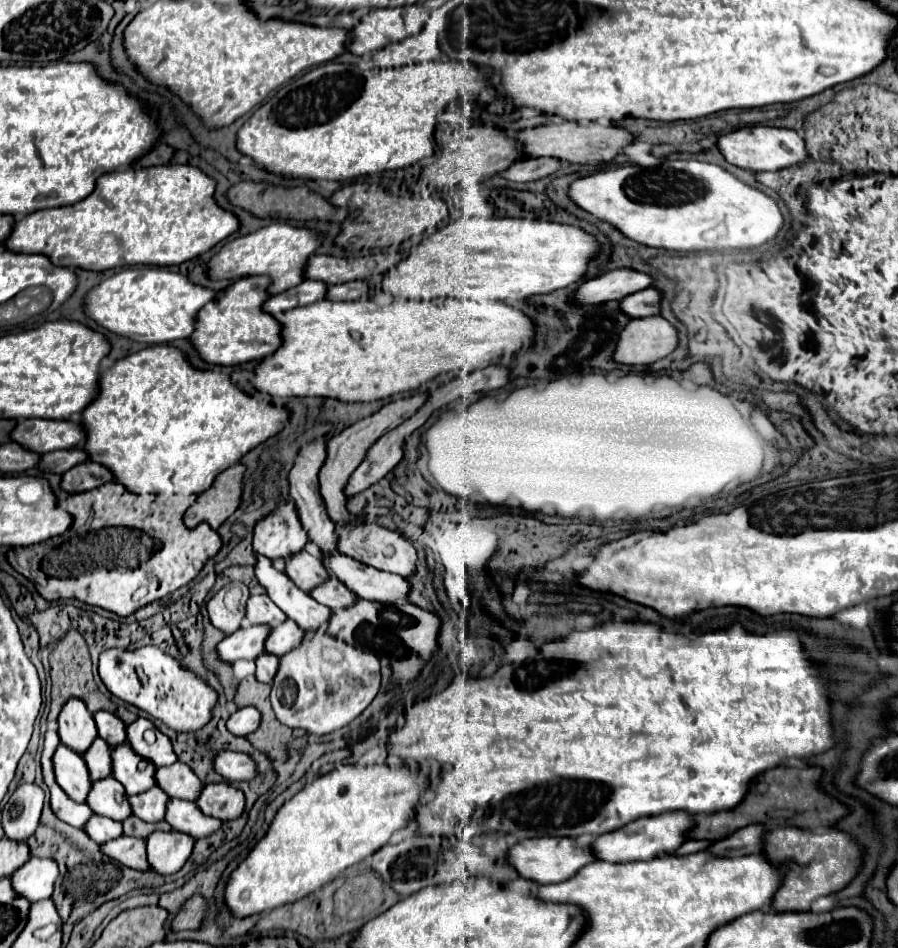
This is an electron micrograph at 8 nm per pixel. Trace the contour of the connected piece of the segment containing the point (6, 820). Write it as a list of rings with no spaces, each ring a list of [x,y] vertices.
[[[37,783],[19,785],[3,809],[1,823],[5,829],[5,837],[13,841],[27,841],[27,837],[37,829],[43,801],[45,791],[41,785]]]

